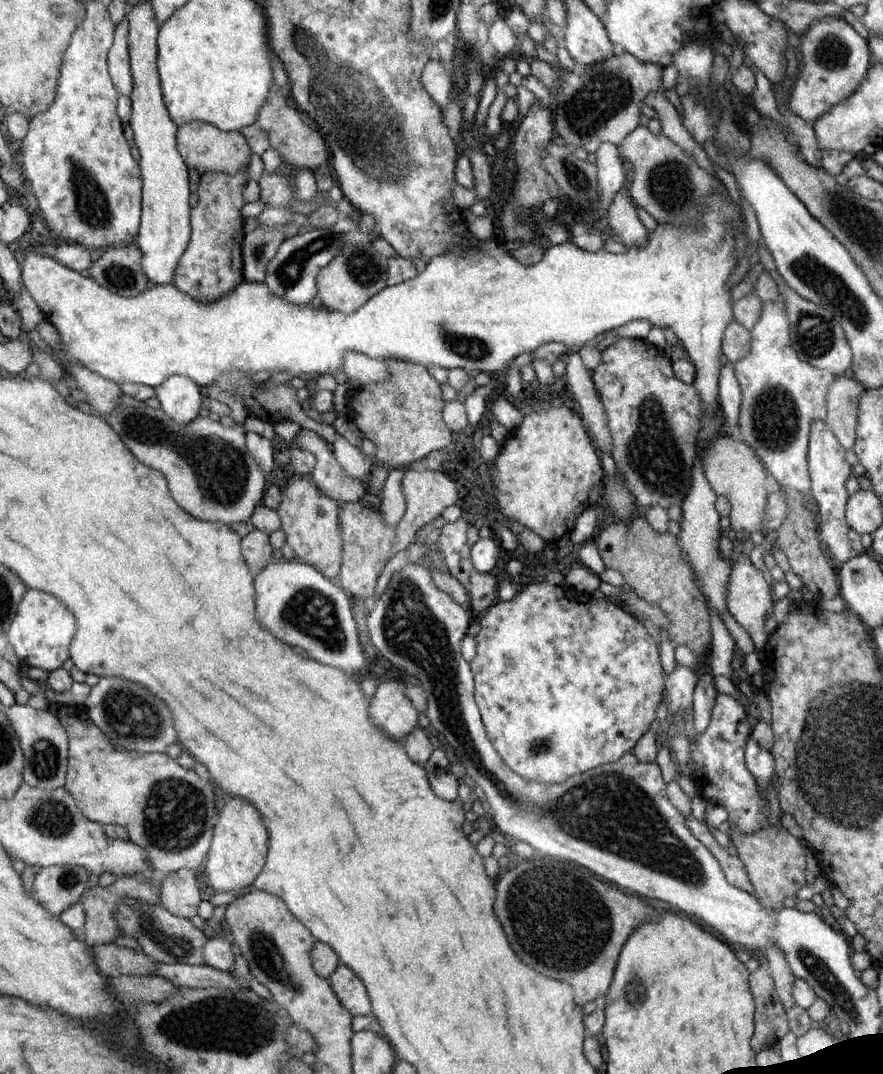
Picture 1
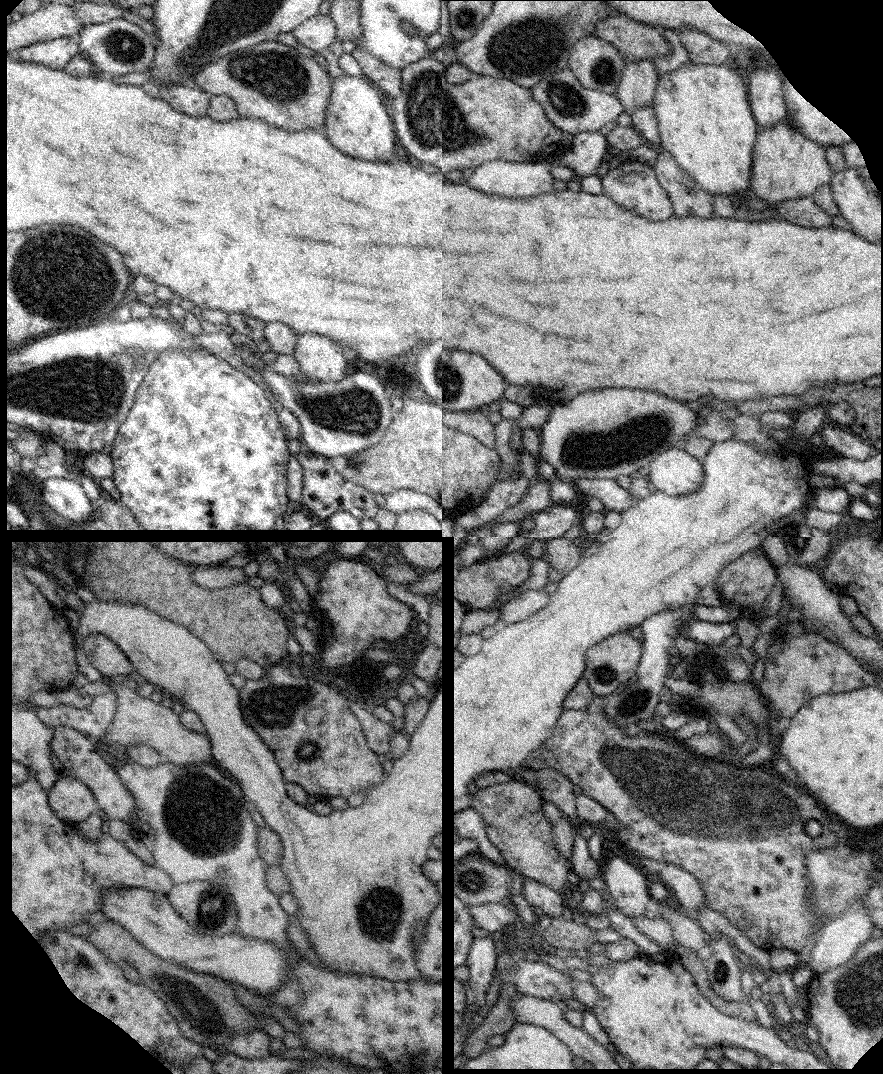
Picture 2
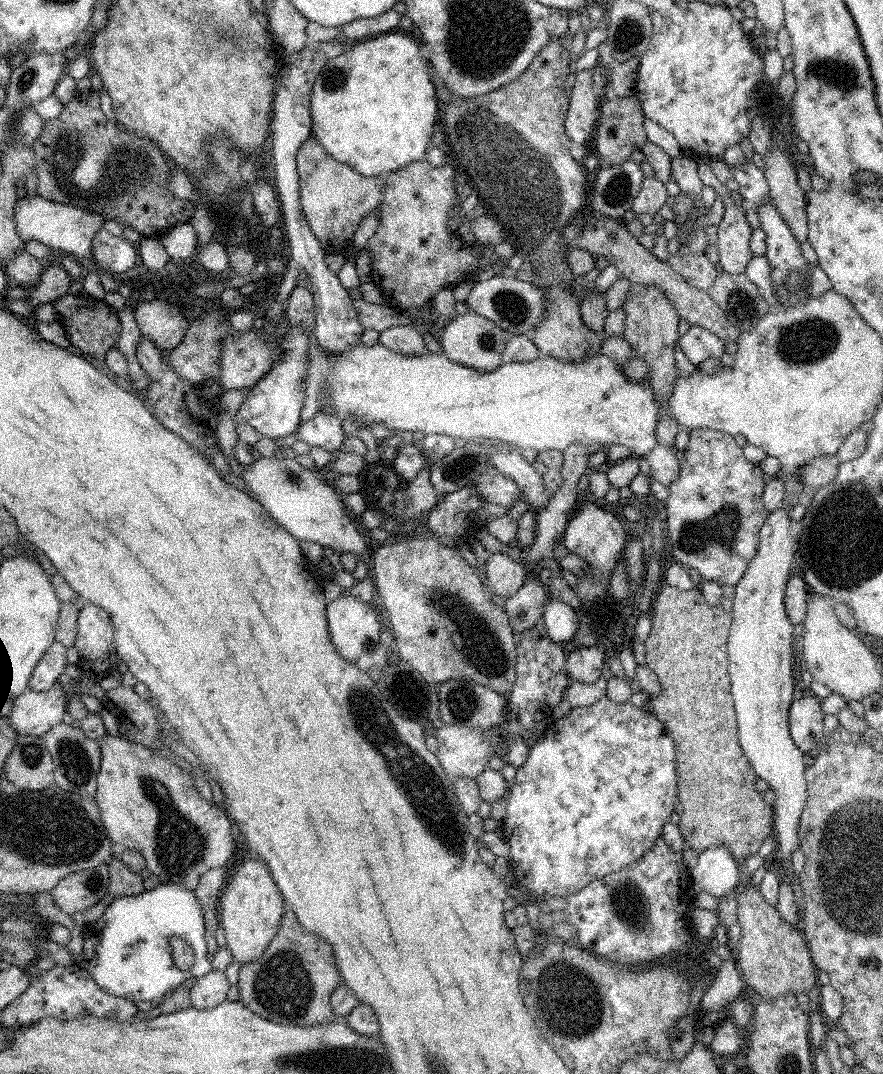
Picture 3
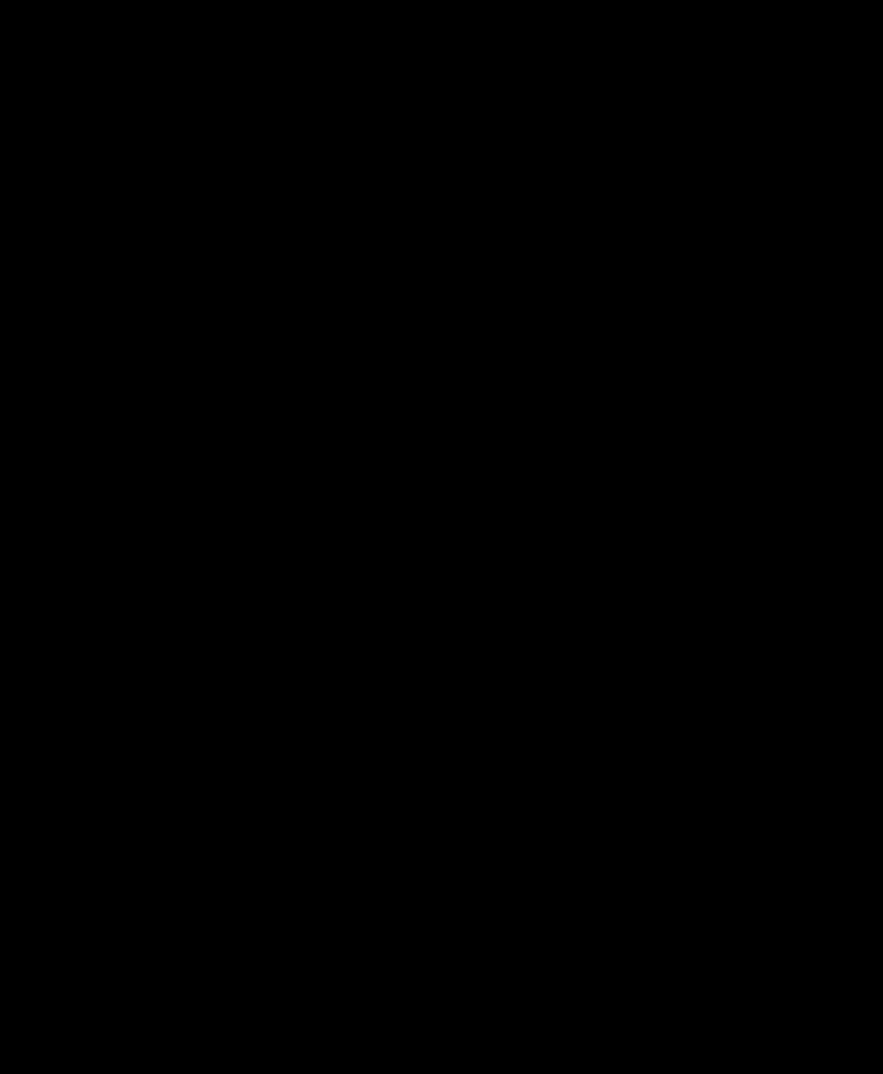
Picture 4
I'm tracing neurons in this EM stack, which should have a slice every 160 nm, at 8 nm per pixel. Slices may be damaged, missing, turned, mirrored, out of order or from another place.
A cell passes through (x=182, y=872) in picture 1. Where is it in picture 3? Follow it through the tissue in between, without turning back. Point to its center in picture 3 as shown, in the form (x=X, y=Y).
(x=207, y=892)

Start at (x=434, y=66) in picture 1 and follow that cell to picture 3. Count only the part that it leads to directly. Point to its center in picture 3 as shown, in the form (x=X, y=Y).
(x=584, y=109)

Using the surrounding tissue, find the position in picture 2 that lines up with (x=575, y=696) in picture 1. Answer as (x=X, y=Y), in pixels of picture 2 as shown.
(x=186, y=458)

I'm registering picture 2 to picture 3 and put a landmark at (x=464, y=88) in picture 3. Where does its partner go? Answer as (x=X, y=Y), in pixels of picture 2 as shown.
(x=798, y=840)

